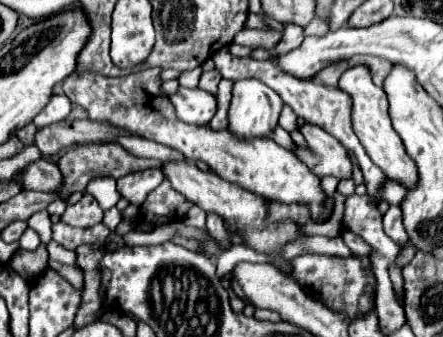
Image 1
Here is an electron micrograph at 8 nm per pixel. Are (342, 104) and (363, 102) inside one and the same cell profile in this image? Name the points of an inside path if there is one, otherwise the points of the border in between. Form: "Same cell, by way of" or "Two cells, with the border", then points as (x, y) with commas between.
Two cells, with the border (338, 87), (352, 97), (351, 121), (354, 134), (359, 138), (359, 143), (364, 147), (370, 160), (382, 169), (387, 178)

